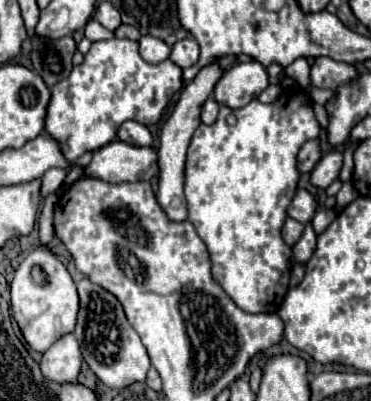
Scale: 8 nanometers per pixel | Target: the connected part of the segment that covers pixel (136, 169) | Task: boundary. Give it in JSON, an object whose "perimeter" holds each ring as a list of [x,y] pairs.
{"perimeter":[[[112,141],[92,153],[92,161],[84,167],[82,177],[102,179],[106,183],[126,183],[126,181],[150,181],[158,173],[156,151],[152,147],[134,147],[124,141]]]}

